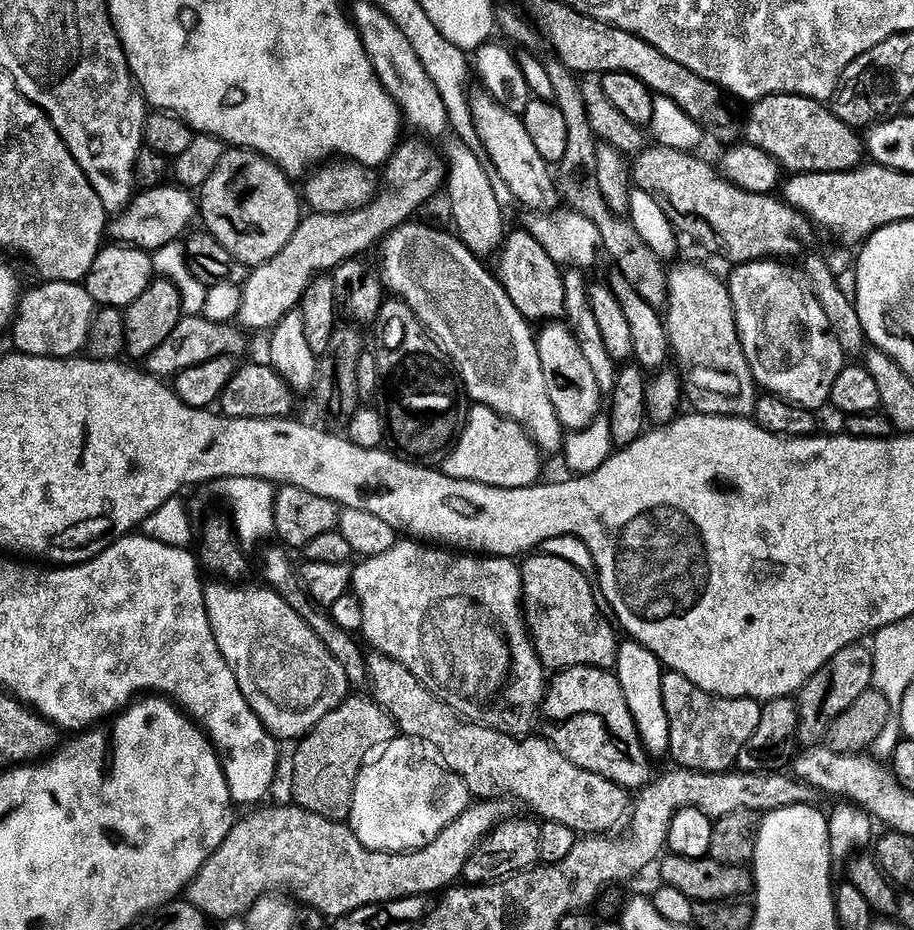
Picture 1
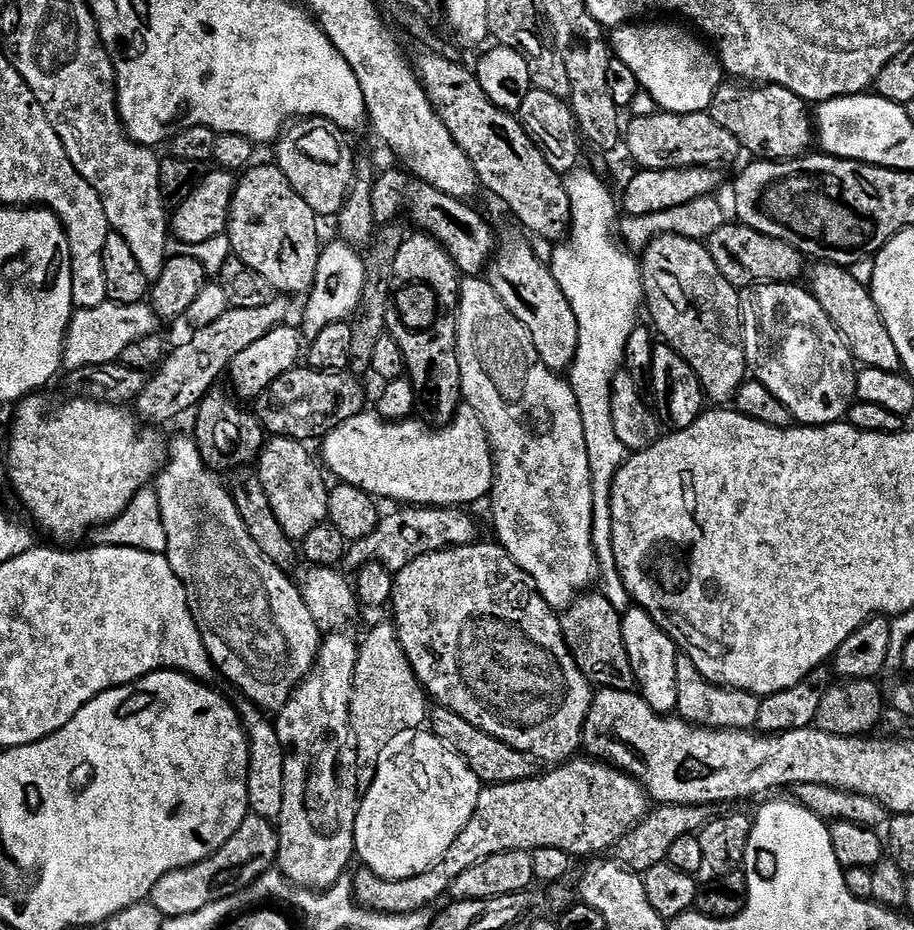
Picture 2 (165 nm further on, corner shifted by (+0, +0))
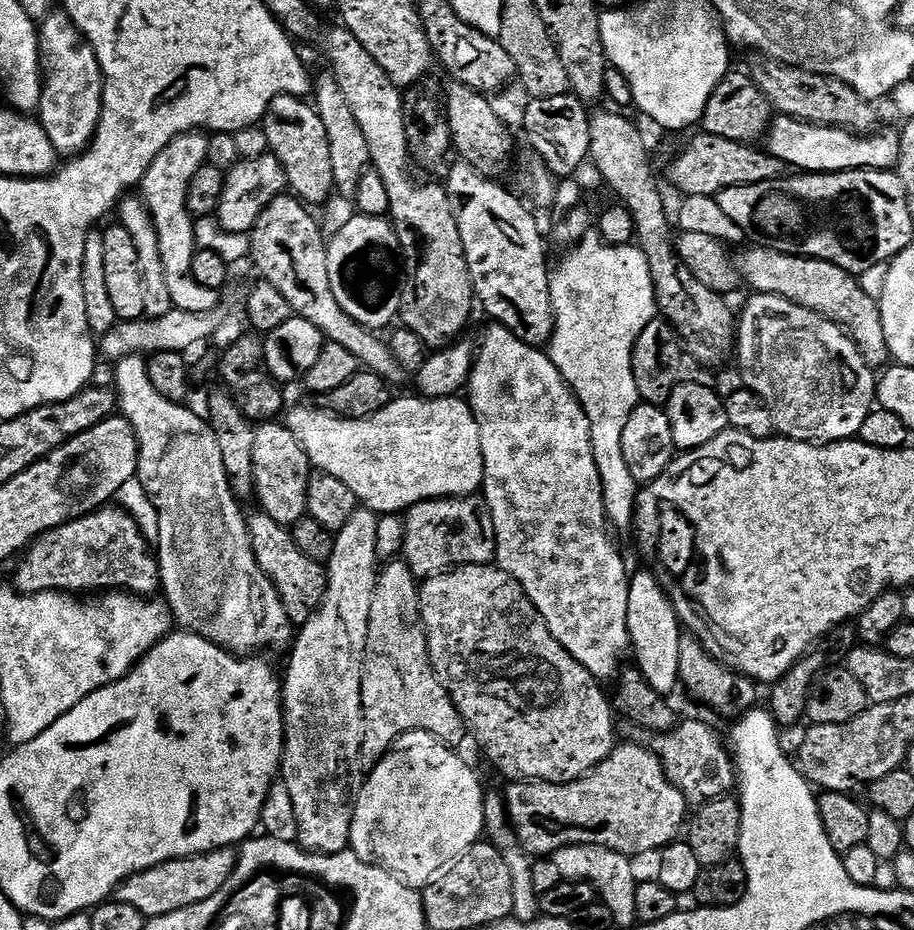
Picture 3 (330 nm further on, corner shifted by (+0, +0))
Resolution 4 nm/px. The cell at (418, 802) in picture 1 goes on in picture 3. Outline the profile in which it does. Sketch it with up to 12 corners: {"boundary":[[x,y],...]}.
{"boundary":[[429,732],[367,773],[350,848],[420,890],[483,837],[486,788]]}

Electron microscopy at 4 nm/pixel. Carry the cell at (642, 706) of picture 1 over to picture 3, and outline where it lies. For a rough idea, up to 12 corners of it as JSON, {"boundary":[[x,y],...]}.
{"boundary":[[651,571],[631,577],[628,639],[660,696],[680,684],[680,619]]}

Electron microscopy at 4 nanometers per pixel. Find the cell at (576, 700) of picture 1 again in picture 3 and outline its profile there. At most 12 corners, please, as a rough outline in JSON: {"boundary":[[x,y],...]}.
{"boundary":[[681,719],[651,737],[689,805],[727,796],[738,773],[708,724]]}

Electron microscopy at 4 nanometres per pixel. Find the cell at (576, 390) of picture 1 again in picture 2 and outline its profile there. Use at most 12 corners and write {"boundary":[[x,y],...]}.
{"boundary":[[508,232],[486,268],[541,364],[571,369],[578,322],[552,269]]}

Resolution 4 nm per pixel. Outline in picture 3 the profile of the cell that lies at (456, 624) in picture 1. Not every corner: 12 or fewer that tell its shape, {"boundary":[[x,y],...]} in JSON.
{"boundary":[[495,563],[419,585],[432,669],[509,781],[565,784],[612,708]]}

